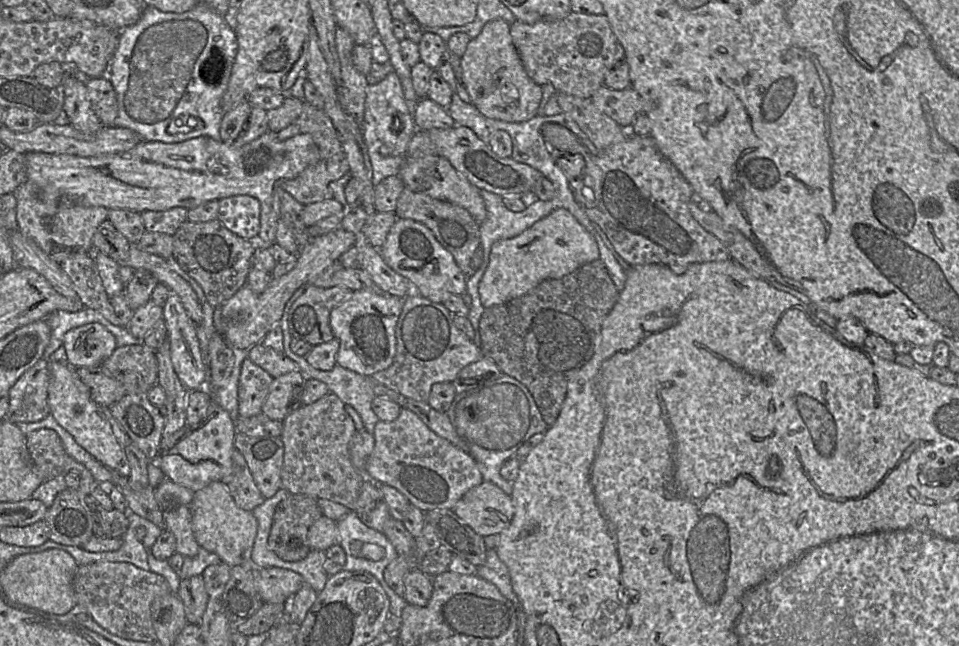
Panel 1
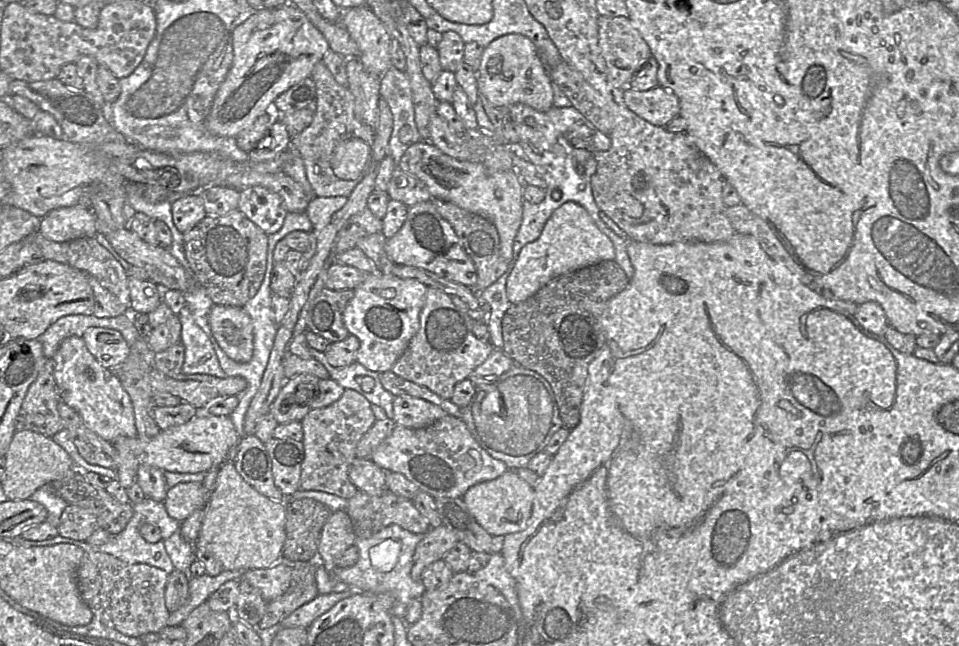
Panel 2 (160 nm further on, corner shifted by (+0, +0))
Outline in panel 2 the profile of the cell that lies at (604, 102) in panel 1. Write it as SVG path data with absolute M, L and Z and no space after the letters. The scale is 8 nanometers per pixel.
M660 86L647 91L625 87L624 102L632 112L655 126L665 127L680 112L678 97Z

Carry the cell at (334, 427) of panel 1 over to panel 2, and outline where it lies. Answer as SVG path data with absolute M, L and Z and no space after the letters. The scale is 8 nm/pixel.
M345 389L342 396L332 404L312 409L300 421L303 430L302 444L304 460L301 468L299 490L316 490L350 499L357 493L357 488L349 477L349 469L355 458L355 449L362 436L375 423L376 417L372 411L372 404L359 392Z

